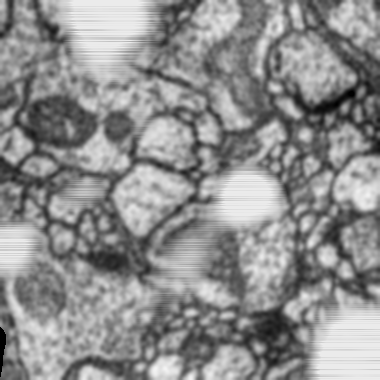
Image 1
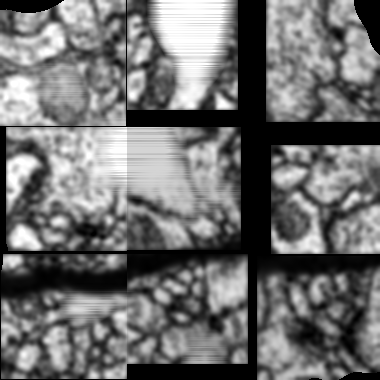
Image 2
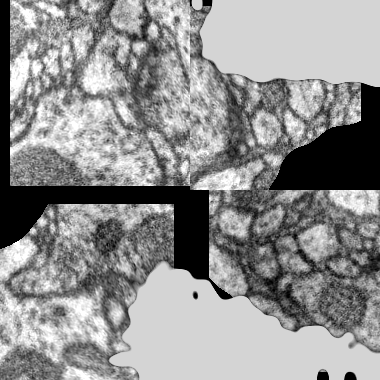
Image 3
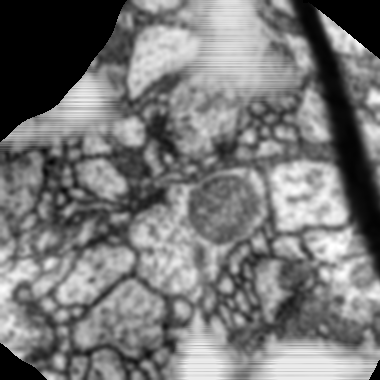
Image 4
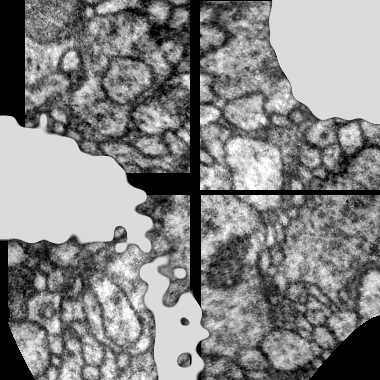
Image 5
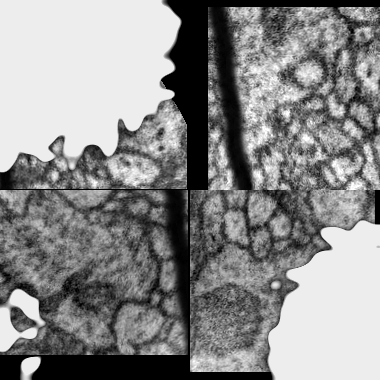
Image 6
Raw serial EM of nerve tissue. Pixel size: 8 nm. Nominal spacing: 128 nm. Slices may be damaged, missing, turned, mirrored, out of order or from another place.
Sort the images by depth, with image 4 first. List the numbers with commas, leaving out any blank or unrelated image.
4, 3, 1, 2, 6, 5

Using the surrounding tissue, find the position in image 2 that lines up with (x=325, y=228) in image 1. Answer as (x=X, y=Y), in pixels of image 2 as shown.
(x=183, y=277)

